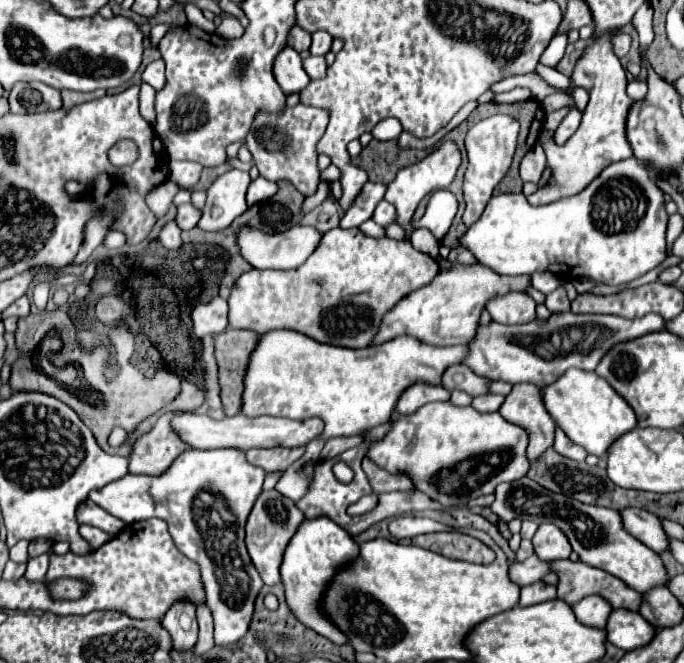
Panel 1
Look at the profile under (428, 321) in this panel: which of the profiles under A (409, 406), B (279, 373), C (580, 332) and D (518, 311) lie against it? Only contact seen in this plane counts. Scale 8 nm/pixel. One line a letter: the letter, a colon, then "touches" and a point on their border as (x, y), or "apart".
A: apart
B: touches (420, 341)
C: touches (475, 335)
D: touches (503, 295)

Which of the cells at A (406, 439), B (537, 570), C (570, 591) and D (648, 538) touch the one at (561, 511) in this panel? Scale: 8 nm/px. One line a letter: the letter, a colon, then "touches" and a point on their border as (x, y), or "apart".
A: touches (508, 482)
B: apart
C: touches (612, 575)
D: touches (636, 537)

